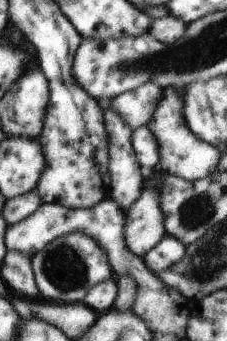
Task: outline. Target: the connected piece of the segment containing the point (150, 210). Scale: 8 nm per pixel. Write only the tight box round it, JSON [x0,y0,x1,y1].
[124,179,167,257]

